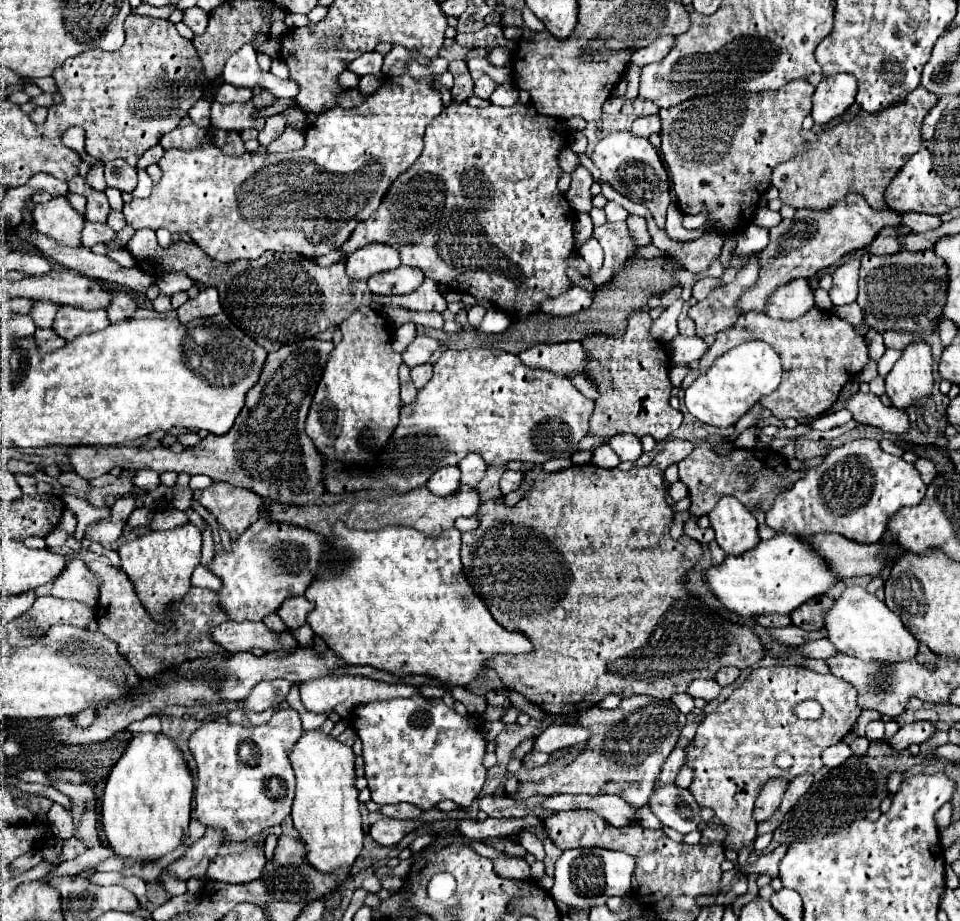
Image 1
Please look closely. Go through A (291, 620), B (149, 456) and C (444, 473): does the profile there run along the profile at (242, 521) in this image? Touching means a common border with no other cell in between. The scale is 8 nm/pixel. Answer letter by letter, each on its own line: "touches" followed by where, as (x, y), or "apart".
A: apart
B: touches (243, 487)
C: apart

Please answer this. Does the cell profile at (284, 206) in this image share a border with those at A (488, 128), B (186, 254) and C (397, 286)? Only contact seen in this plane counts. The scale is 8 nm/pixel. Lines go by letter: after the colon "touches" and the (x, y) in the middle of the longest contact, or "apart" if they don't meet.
A: touches (396, 178)
B: touches (249, 259)
C: apart

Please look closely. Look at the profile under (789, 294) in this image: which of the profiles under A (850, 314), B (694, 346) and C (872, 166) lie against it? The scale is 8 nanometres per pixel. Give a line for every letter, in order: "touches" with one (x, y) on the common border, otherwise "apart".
A: apart
B: apart
C: apart

